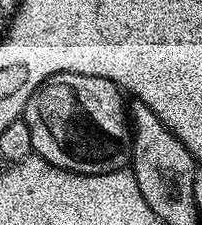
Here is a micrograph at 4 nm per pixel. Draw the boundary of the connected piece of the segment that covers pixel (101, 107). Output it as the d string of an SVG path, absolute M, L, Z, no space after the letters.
M51 76L25 105L23 120L31 132L33 154L76 174L126 169L133 157L133 132L124 100L121 87L103 76Z

